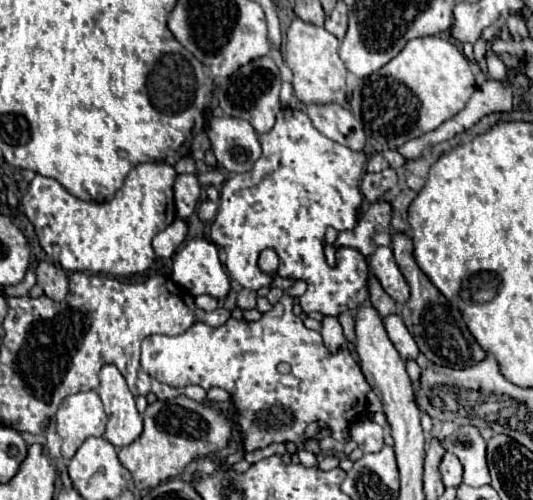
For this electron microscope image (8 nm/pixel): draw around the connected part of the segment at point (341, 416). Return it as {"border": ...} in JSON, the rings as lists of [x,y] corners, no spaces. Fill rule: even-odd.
{"border":[[[288,293],[282,295],[282,299],[262,315],[262,319],[254,323],[244,321],[228,321],[218,329],[212,329],[208,325],[196,323],[186,333],[168,337],[168,335],[150,335],[142,341],[142,369],[158,379],[160,383],[166,383],[170,387],[188,387],[188,385],[200,385],[202,389],[220,387],[230,393],[230,401],[238,413],[238,425],[244,433],[244,451],[252,453],[256,449],[268,447],[270,443],[296,443],[298,449],[304,449],[306,427],[314,421],[322,421],[324,427],[318,429],[314,435],[316,441],[324,437],[334,437],[338,443],[350,441],[350,419],[362,417],[366,413],[366,395],[370,393],[370,387],[354,361],[352,353],[348,349],[338,349],[338,353],[330,353],[326,345],[322,343],[322,337],[318,331],[310,331],[304,327],[302,319],[292,313],[294,297]],[[278,363],[288,363],[290,373],[280,373]]]}

